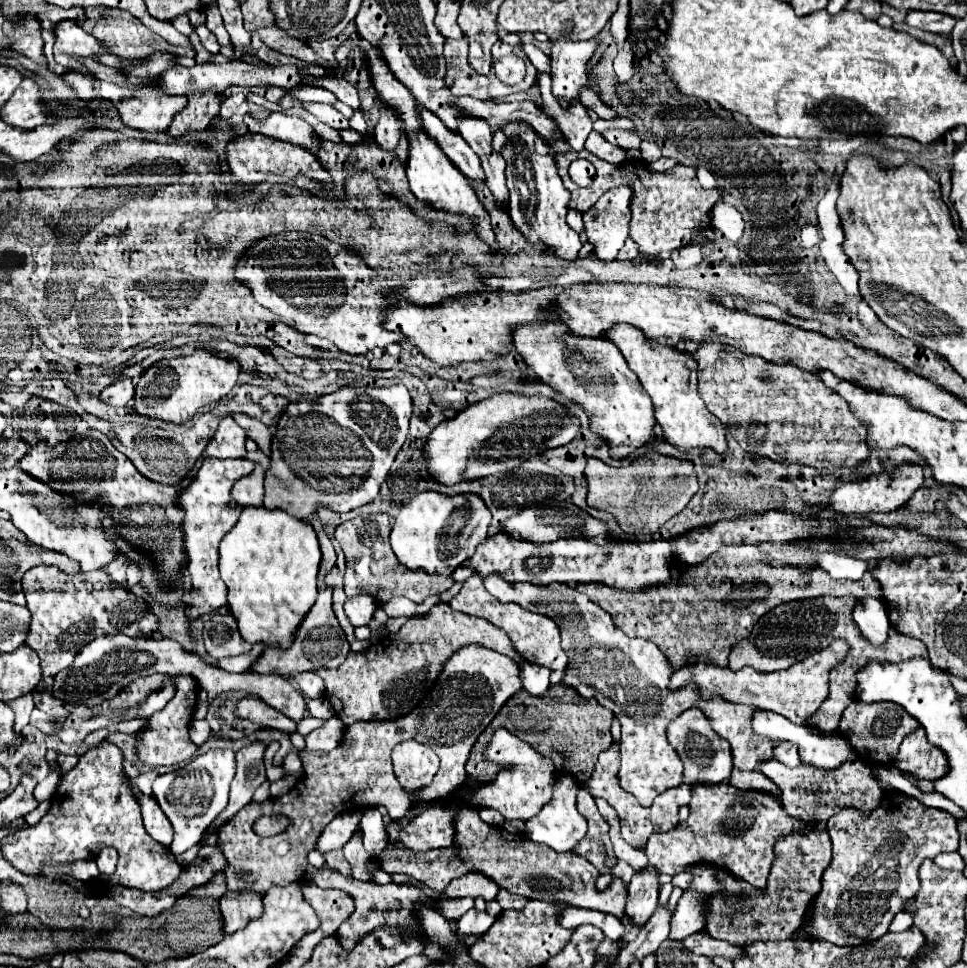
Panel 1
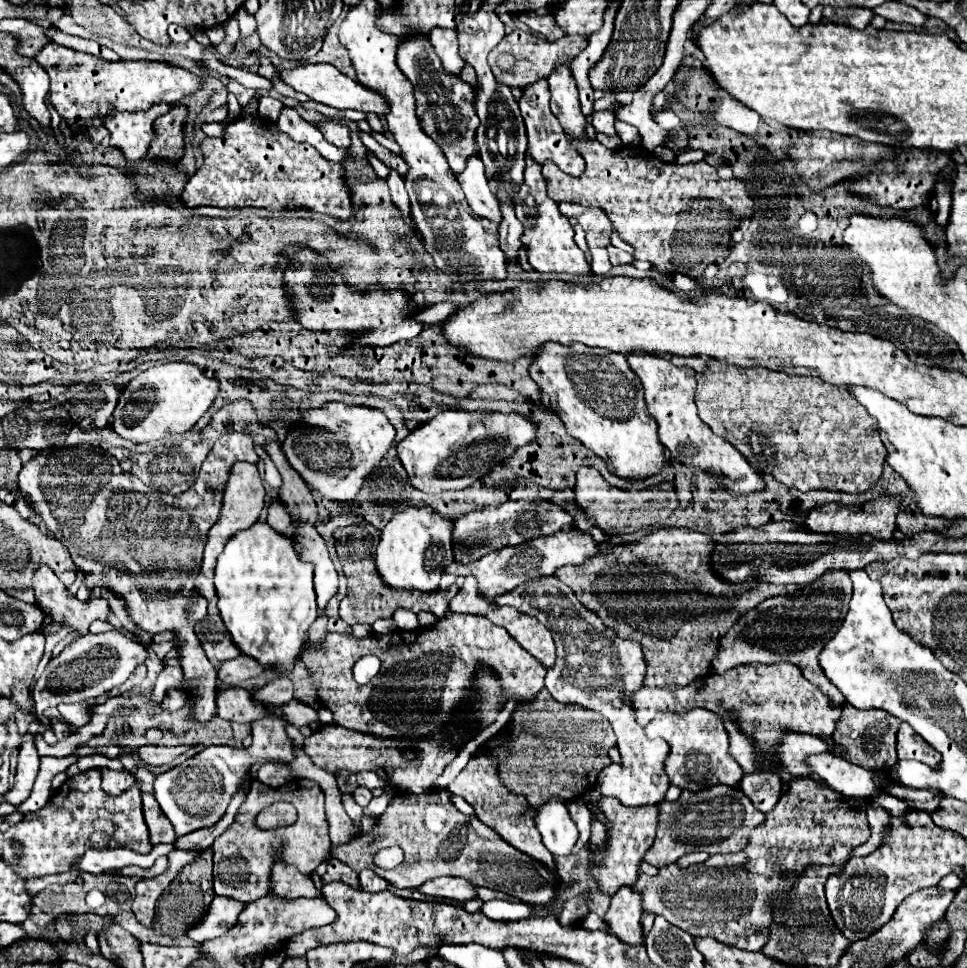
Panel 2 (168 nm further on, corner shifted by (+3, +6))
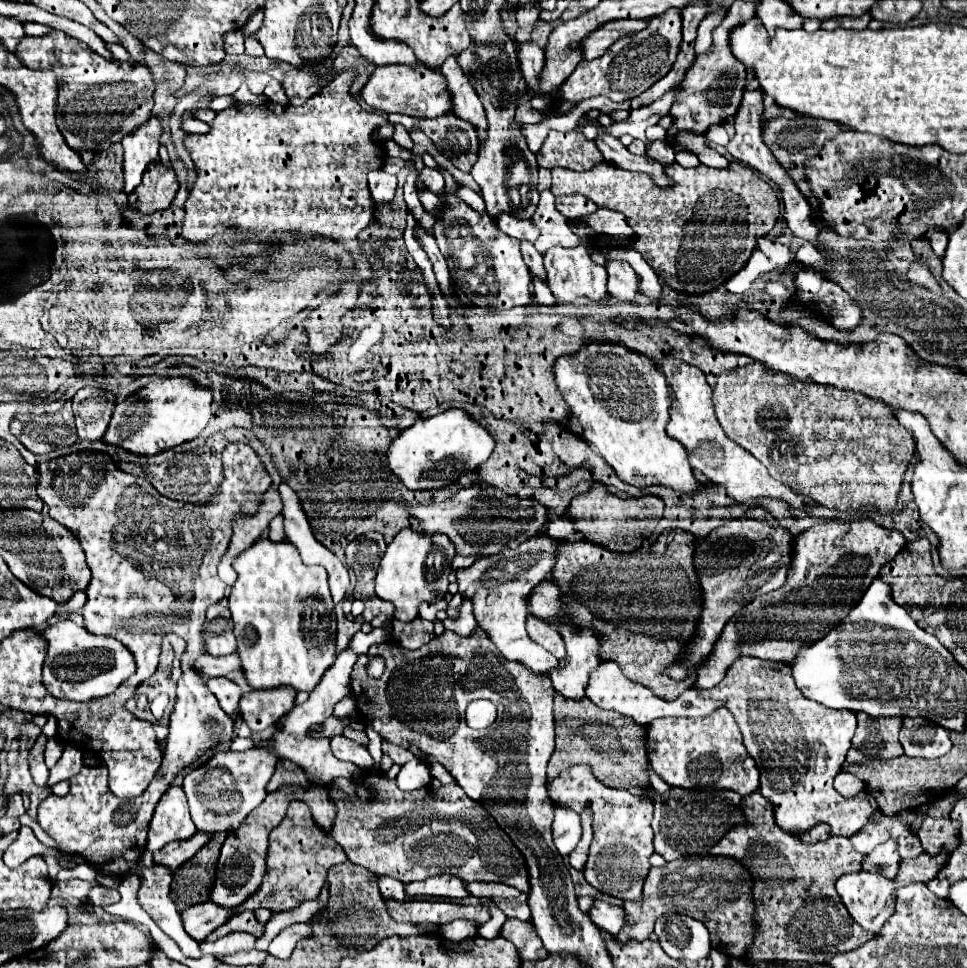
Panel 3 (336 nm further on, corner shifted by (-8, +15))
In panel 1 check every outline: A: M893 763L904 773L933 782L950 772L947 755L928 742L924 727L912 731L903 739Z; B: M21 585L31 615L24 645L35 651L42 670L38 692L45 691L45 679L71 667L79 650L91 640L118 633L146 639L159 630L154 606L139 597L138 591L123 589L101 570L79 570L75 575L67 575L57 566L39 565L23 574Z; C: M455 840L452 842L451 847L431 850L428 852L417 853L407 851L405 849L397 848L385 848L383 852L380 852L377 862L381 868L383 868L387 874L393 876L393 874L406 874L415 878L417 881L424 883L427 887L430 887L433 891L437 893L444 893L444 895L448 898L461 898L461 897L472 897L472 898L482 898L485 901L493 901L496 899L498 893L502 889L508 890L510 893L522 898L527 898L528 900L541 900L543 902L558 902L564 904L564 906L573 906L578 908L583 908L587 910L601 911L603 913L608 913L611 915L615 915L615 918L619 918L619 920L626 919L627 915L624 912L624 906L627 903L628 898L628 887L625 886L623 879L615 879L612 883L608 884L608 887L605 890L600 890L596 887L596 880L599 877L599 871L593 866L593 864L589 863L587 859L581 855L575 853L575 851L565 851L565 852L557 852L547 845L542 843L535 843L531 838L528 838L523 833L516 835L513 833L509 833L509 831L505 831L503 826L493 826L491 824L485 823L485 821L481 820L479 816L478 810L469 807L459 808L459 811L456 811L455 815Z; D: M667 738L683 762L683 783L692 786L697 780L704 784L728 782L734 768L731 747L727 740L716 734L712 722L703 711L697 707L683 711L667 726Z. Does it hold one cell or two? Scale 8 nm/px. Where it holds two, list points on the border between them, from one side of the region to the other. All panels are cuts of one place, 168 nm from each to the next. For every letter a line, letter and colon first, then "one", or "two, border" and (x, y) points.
A: one
B: one
C: two, border (503, 888), (478, 870), (470, 870), (457, 876), (444, 889), (444, 892)
D: one

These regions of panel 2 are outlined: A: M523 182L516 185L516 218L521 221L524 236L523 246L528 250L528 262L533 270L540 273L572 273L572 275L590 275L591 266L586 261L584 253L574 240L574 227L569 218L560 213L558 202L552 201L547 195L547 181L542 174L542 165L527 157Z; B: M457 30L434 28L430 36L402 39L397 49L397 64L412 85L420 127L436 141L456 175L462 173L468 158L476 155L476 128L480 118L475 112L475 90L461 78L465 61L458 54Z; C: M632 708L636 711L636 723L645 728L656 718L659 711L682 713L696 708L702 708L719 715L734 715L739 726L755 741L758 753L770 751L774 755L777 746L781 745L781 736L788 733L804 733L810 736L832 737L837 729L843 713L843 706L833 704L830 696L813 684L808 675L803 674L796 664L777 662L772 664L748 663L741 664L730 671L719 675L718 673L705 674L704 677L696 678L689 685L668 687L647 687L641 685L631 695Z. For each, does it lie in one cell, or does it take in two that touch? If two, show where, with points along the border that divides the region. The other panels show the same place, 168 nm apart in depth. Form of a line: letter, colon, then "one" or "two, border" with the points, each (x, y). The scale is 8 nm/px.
A: one
B: two, border (429, 36), (431, 46), (442, 67), (449, 74), (460, 78)
C: one

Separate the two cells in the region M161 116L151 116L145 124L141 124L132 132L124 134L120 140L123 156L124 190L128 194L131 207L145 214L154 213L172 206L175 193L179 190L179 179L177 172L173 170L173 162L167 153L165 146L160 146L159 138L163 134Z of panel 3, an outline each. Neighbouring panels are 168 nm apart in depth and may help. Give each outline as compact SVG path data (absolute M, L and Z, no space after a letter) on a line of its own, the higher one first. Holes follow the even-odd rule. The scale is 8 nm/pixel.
M151 116L145 124L124 134L120 140L124 150L123 185L128 195L139 187L148 166L151 163L158 163L159 138L163 134L161 122L161 116Z
M160 146L158 163L151 163L142 177L139 187L128 195L131 207L145 214L154 213L172 206L175 193L179 190L177 172L165 146Z

